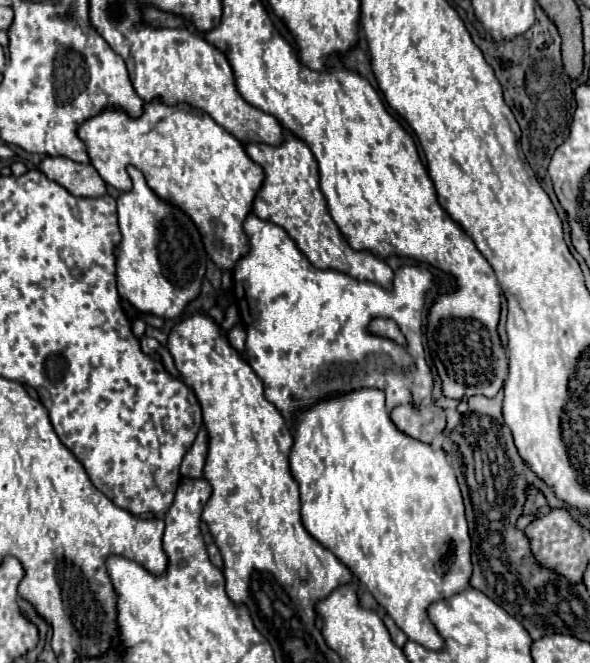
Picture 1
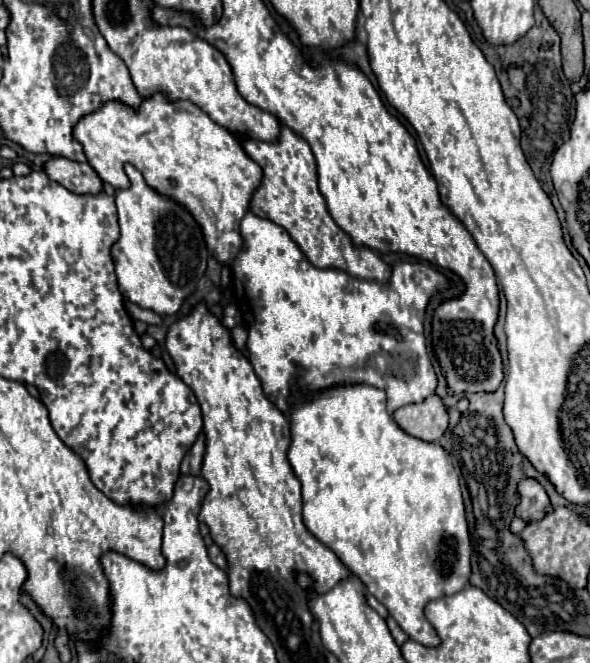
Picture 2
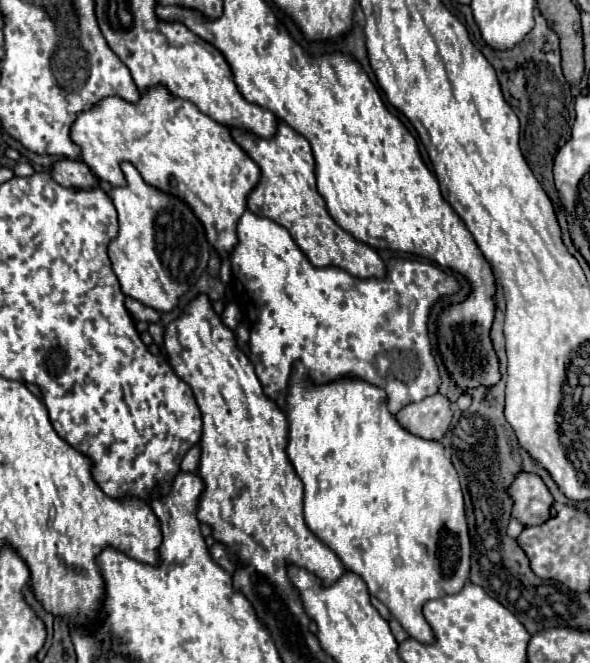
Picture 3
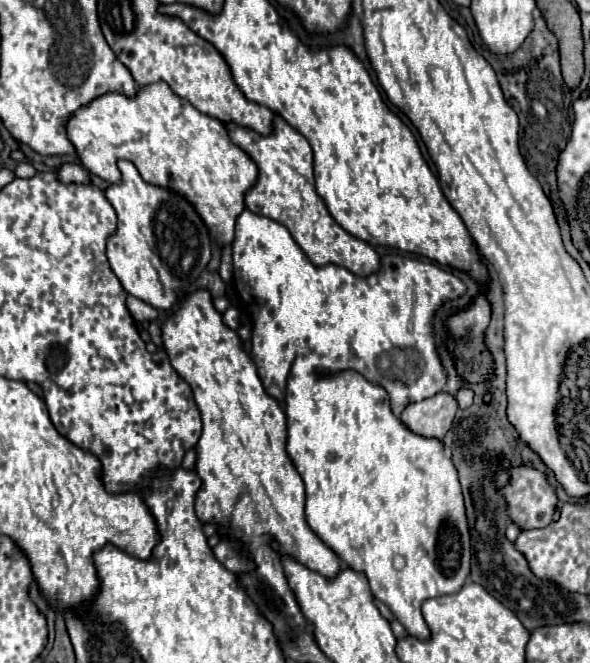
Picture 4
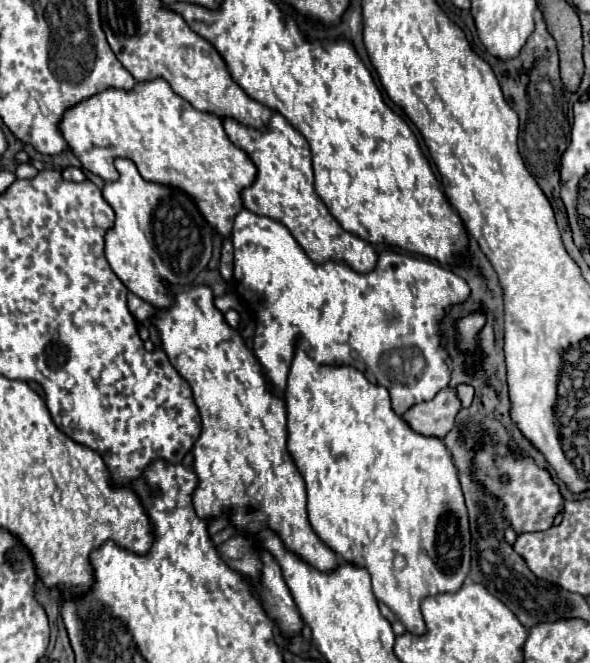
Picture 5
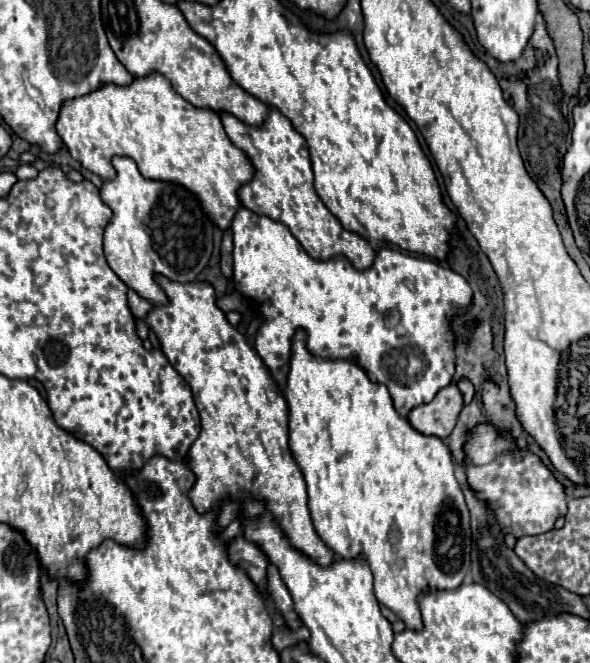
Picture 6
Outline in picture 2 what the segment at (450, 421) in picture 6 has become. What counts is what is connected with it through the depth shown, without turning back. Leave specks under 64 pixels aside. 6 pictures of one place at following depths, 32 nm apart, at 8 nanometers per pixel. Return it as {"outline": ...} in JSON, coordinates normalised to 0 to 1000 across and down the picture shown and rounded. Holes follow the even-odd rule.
{"outline":[[[729,597],[729,603],[722,600],[712,609],[681,612],[664,627],[685,652],[722,667],[742,664],[756,652],[763,633],[759,615],[746,597]]]}

